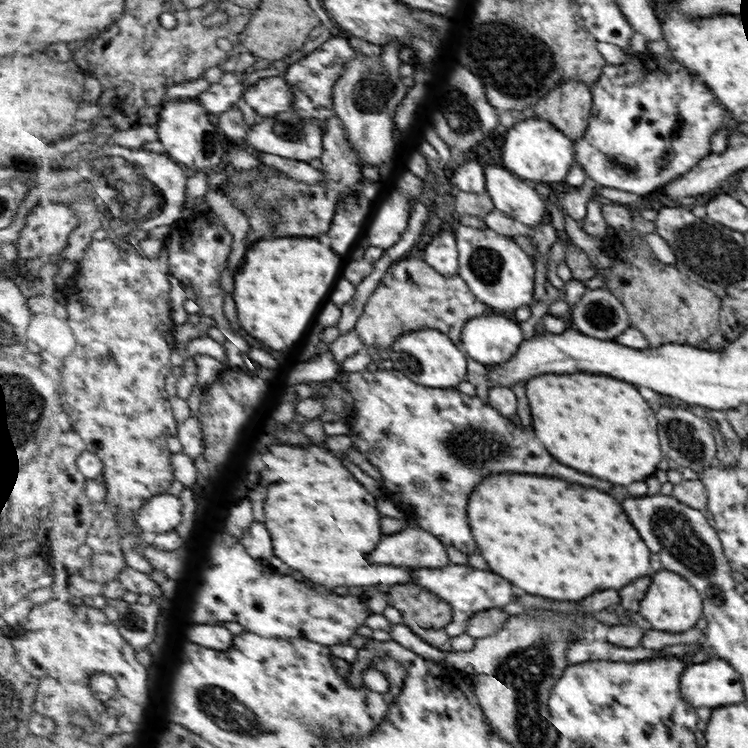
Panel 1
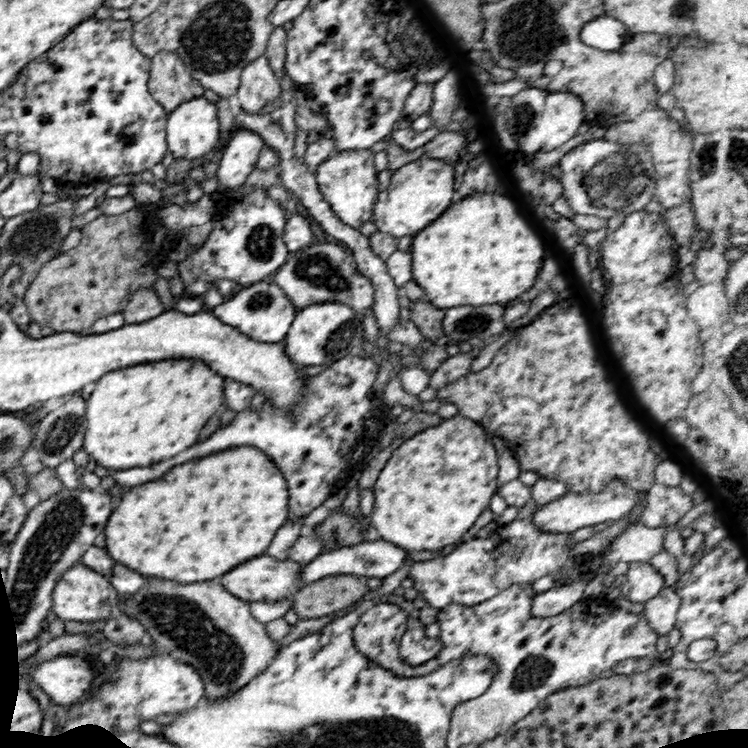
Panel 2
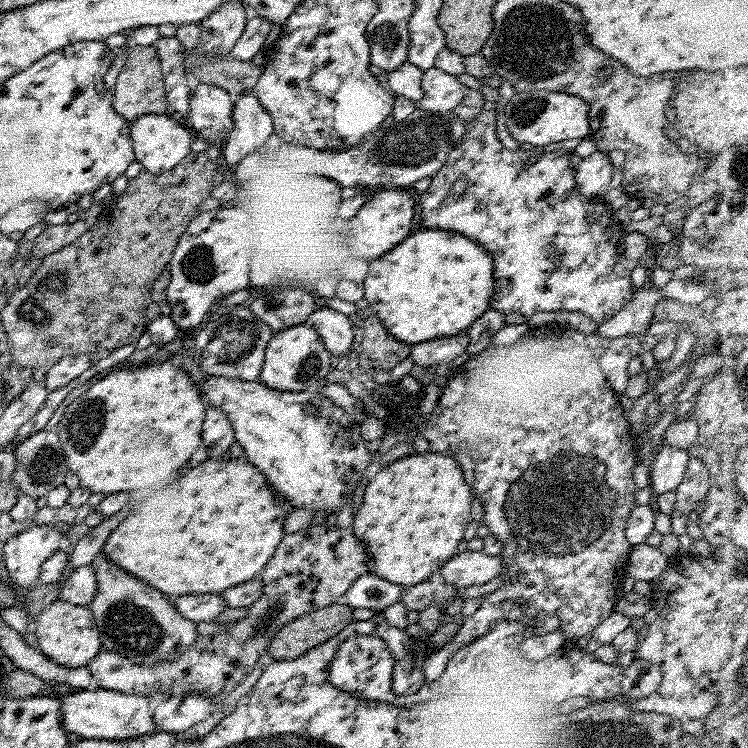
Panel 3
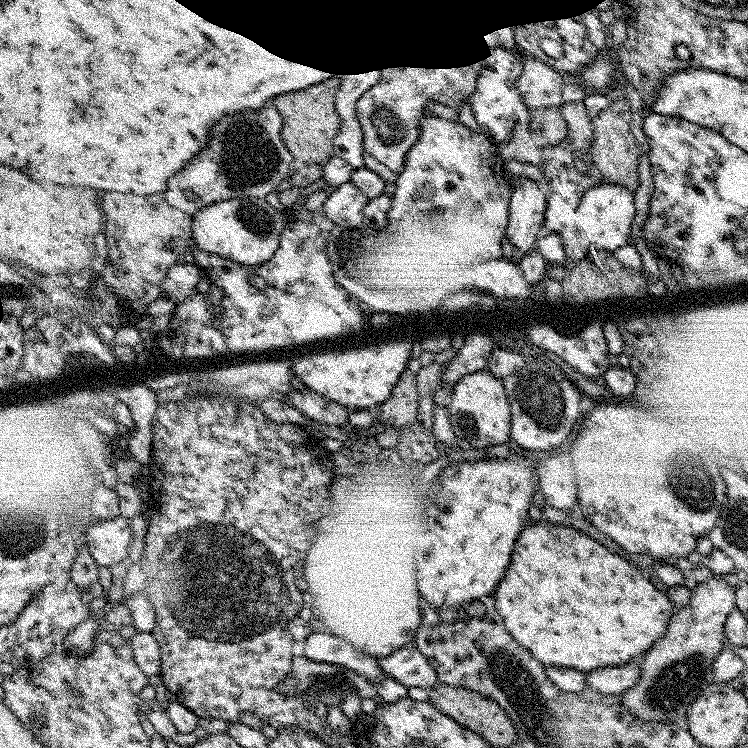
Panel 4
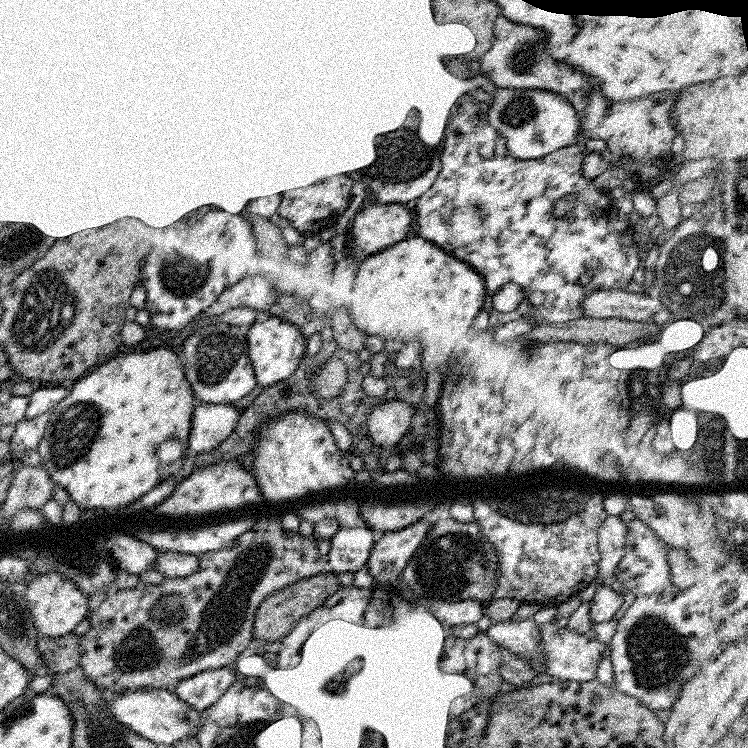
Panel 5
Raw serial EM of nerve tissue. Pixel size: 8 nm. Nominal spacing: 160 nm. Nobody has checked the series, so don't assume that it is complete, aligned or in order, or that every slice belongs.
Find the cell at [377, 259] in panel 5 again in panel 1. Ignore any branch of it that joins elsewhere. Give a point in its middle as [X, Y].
[292, 288]

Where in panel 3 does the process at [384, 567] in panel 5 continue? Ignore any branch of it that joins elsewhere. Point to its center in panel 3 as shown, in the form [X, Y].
[472, 569]

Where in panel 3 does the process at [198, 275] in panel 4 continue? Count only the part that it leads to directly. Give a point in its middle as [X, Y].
[593, 176]

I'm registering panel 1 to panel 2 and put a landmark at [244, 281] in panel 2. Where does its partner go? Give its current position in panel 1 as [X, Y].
[503, 298]

